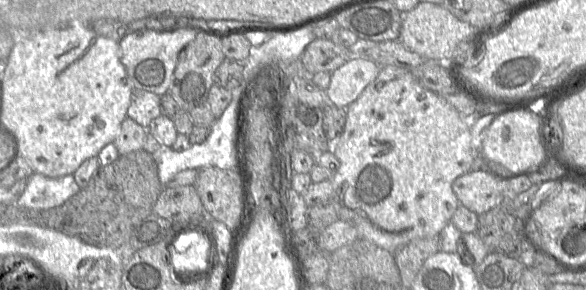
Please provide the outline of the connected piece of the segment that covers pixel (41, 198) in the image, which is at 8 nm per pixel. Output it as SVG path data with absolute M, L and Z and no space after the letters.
M33 173L27 178L27 186L16 203L20 207L47 210L65 203L79 192L80 188L73 175L50 178Z

